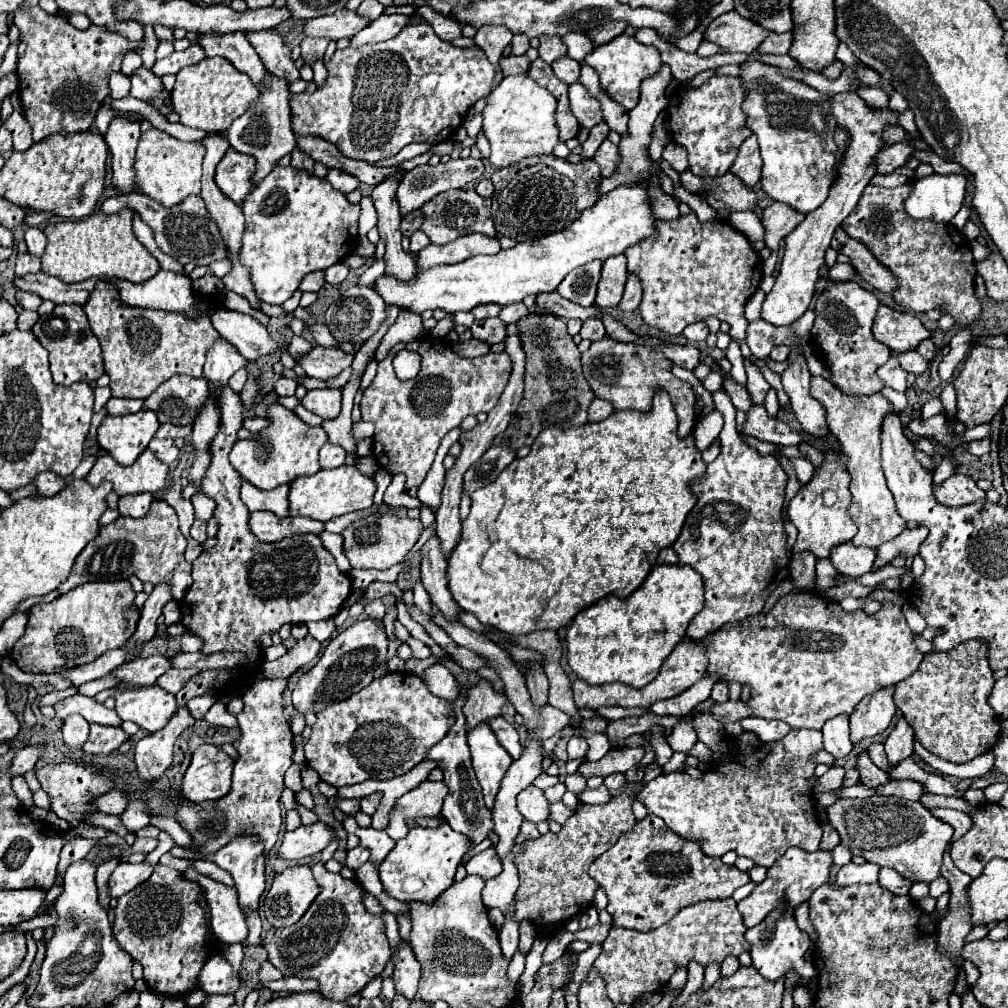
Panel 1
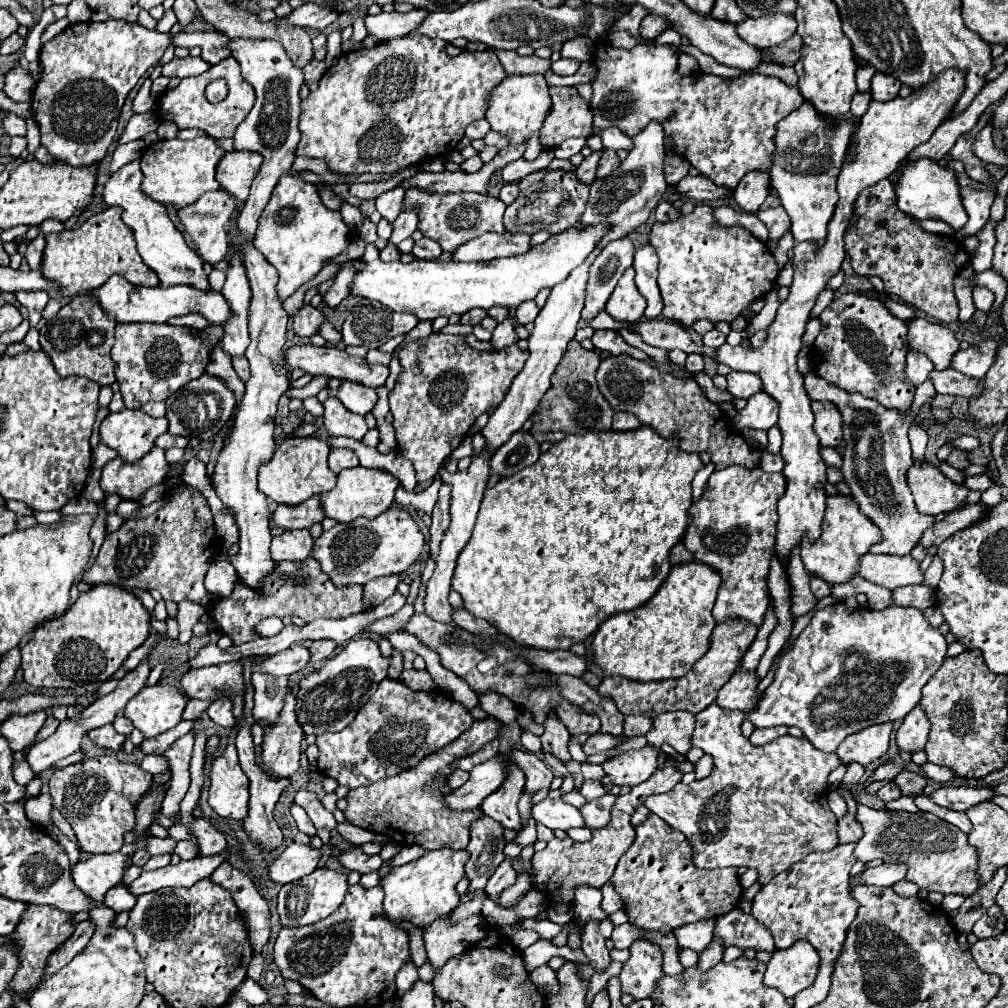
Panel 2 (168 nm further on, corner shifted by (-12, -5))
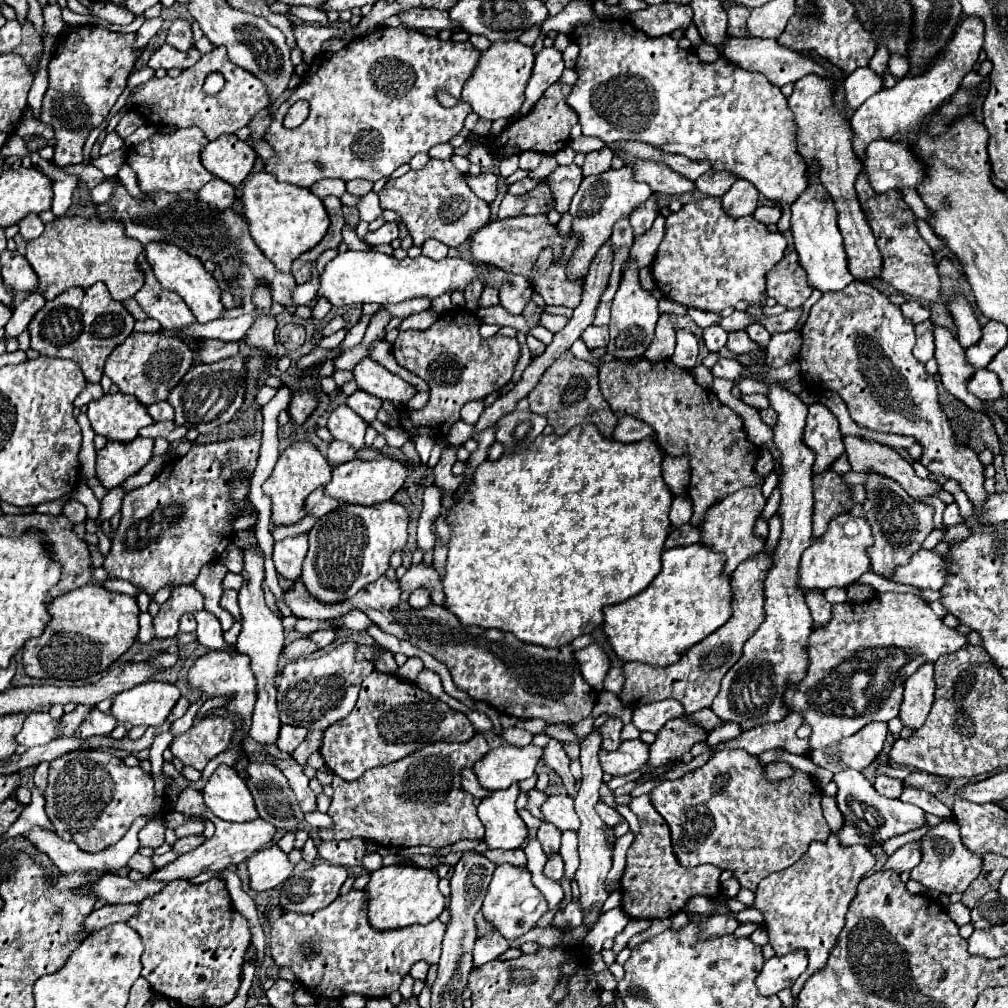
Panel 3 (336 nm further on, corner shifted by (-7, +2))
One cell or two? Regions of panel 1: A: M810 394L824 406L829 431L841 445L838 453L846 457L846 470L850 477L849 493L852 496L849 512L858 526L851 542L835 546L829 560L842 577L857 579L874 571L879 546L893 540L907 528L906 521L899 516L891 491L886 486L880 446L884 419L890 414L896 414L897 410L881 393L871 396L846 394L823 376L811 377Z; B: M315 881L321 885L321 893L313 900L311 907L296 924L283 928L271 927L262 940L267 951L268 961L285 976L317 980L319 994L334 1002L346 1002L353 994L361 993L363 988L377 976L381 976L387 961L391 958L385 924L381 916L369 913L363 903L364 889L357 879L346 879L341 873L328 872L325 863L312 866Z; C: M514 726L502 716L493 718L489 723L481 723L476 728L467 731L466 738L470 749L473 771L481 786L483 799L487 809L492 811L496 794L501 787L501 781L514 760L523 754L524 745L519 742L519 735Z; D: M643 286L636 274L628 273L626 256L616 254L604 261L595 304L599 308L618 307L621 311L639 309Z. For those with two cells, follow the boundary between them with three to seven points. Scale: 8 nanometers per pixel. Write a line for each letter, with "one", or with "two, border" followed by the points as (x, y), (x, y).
A: two, border (851, 543), (857, 546), (874, 547), (877, 549)
B: one
C: two, border (488, 723), (487, 725), (498, 743), (513, 760)
D: two, border (628, 273), (623, 290), (618, 306)

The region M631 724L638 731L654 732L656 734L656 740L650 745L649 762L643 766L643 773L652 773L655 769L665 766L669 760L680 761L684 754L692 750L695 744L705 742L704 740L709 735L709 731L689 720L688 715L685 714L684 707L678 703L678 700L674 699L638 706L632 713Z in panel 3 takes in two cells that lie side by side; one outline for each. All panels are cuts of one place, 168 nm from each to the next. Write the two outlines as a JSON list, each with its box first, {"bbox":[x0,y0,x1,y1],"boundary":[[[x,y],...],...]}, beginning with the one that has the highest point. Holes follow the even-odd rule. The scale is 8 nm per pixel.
[{"bbox":[631,699,684,734],"boundary":[[[666,699],[635,708],[632,713],[631,724],[638,731],[656,734],[660,732],[666,722],[684,714],[684,707],[678,703],[678,700]]]},{"bbox":[643,714,709,773],"boundary":[[[684,714],[664,724],[656,733],[656,740],[650,745],[649,762],[643,766],[643,773],[652,773],[665,766],[669,760],[680,761],[698,742],[705,742],[709,731],[690,721]]]}]

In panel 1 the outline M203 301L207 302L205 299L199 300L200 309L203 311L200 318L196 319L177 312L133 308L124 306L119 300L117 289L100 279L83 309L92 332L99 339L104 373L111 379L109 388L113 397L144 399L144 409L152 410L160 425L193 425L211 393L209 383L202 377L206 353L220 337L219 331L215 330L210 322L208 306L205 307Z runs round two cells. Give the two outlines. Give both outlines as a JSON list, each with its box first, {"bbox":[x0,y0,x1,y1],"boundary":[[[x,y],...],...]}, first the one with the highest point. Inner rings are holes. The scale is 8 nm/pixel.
[{"bbox":[83,279,219,399],"boundary":[[[100,279],[93,289],[89,301],[83,306],[92,332],[99,339],[102,349],[104,373],[111,379],[109,388],[115,398],[146,399],[160,384],[169,380],[171,376],[186,375],[187,377],[200,378],[203,374],[206,353],[218,341],[219,331],[215,330],[210,322],[210,313],[205,307],[205,299],[199,300],[202,313],[200,318],[189,318],[177,312],[164,310],[151,310],[124,306],[119,300],[119,293],[115,287],[108,285]]]},{"bbox":[144,375,210,425],"boundary":[[[175,375],[144,399],[144,409],[152,410],[160,425],[193,425],[204,403],[208,402],[210,393],[205,378]]]}]

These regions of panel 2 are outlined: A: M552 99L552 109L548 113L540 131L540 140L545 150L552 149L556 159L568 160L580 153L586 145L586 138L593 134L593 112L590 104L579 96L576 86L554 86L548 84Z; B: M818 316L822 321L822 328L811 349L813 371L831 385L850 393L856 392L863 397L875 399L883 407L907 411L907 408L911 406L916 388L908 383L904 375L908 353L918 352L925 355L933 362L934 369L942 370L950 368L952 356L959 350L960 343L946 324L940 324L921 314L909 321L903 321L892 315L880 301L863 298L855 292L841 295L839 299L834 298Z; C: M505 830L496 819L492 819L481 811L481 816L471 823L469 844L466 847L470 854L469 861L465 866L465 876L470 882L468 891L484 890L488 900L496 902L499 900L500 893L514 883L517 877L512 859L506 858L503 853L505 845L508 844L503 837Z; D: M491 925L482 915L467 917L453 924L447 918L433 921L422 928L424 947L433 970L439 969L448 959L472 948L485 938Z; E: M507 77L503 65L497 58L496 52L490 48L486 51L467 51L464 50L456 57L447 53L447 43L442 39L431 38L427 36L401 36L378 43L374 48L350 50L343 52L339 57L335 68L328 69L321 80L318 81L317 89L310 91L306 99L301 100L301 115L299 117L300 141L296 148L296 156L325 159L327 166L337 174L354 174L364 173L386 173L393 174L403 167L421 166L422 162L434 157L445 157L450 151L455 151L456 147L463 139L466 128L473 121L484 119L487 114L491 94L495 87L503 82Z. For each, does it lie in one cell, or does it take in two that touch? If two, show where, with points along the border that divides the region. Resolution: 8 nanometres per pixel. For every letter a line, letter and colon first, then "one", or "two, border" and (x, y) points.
A: two, border (585, 138), (572, 137), (565, 139), (554, 150)
B: two, border (905, 321), (906, 334), (904, 345), (908, 352)
C: two, border (505, 858), (495, 867), (487, 879), (484, 890)
D: one
E: one

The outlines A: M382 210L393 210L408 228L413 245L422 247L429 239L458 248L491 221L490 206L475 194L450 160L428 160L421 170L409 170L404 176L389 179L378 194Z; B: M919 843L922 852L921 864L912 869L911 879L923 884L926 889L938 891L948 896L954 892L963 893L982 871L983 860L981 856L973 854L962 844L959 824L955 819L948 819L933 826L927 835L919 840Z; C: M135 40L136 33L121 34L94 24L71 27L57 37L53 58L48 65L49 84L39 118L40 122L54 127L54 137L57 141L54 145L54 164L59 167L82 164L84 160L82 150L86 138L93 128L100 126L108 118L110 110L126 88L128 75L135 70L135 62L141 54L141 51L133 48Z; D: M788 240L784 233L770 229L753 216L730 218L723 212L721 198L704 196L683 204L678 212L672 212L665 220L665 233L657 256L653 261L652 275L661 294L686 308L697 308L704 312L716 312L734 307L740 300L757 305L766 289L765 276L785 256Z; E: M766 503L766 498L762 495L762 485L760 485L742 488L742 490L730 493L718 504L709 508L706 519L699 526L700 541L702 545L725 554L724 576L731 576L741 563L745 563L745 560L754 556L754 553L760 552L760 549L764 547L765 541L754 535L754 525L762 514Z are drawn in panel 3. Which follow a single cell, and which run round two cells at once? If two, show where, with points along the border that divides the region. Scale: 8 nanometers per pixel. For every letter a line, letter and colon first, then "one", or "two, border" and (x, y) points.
A: one
B: one
C: one
D: one
E: one

